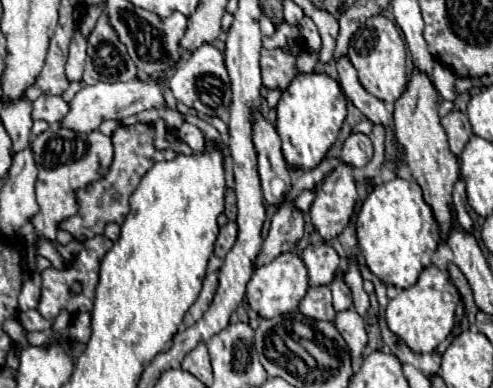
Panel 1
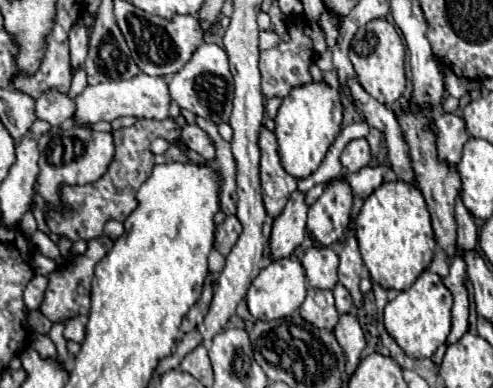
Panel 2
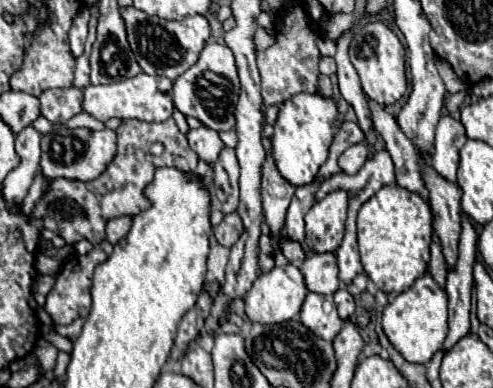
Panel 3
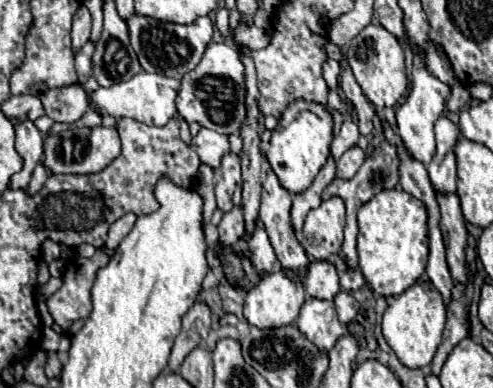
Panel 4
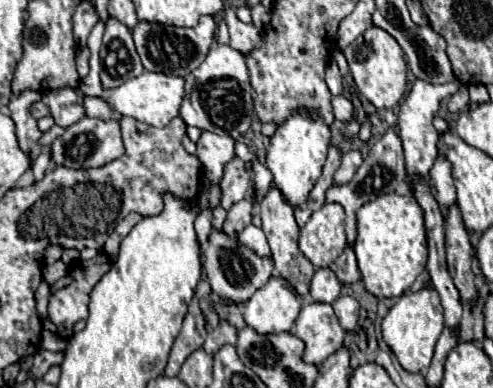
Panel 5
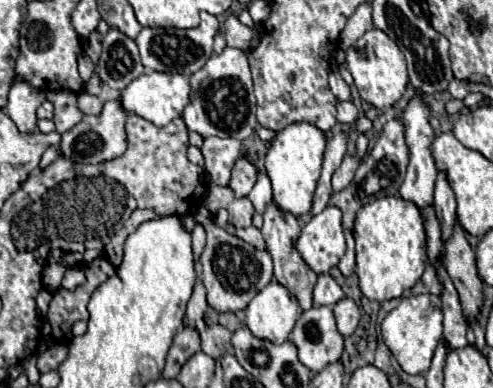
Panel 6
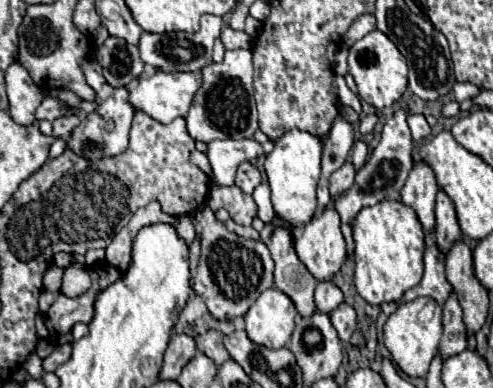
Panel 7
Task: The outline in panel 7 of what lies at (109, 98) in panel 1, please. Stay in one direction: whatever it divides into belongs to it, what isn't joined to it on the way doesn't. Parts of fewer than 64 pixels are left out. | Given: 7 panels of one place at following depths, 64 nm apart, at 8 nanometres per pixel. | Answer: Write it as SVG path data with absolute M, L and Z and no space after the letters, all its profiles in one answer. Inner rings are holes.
M156 72L150 78L138 78L130 90L128 90L128 102L148 114L150 118L158 120L160 124L170 124L178 116L186 116L188 108L192 104L192 96L196 94L196 88L200 88L200 72Z

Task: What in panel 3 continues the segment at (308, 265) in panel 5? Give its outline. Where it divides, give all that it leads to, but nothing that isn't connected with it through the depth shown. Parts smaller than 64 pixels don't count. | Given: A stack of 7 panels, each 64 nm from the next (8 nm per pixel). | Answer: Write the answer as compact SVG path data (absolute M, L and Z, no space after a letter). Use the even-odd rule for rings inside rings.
M262 138L262 144L266 148L266 160L262 166L262 208L264 218L272 230L272 236L280 244L280 236L276 236L276 228L284 224L284 212L288 210L290 198L294 196L296 186L290 184L276 168L276 162L272 158L272 144L270 138ZM284 244L284 248L280 248L282 254L286 256L288 262L296 262L296 260L304 260L304 252L300 248L300 244Z

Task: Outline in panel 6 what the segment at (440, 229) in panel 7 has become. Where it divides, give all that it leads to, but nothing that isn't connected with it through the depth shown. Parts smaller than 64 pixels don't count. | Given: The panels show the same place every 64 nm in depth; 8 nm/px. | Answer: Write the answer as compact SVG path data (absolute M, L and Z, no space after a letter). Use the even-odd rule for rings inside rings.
M438 170L438 178L436 178L436 186L434 186L434 208L442 222L442 232L444 232L442 236L444 236L444 240L448 240L452 234L454 220L456 220L456 198L454 198L454 192L442 170Z

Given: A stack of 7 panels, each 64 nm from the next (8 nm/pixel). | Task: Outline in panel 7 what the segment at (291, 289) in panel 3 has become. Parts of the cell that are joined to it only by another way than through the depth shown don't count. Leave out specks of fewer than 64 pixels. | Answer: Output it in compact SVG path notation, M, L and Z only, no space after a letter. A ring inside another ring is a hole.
M278 288L264 290L246 312L246 332L256 344L284 348L292 336L296 318L294 302Z

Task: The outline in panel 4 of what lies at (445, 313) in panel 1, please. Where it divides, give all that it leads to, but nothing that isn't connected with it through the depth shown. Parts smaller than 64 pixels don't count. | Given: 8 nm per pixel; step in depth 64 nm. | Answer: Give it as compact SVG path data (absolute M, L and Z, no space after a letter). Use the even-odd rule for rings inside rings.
M428 280L422 284L414 284L386 308L384 320L382 320L382 332L384 332L386 342L396 352L396 356L400 358L404 366L424 368L432 362L436 348L442 342L444 324L446 324L444 300L440 292L436 292L434 284Z

